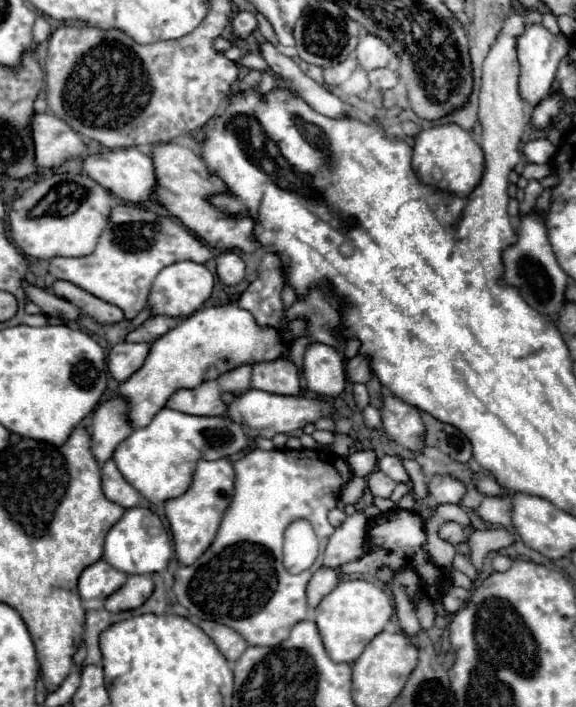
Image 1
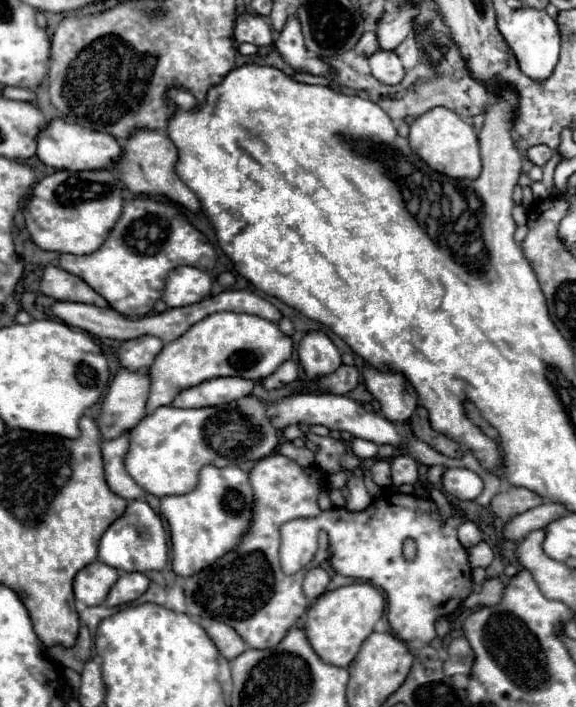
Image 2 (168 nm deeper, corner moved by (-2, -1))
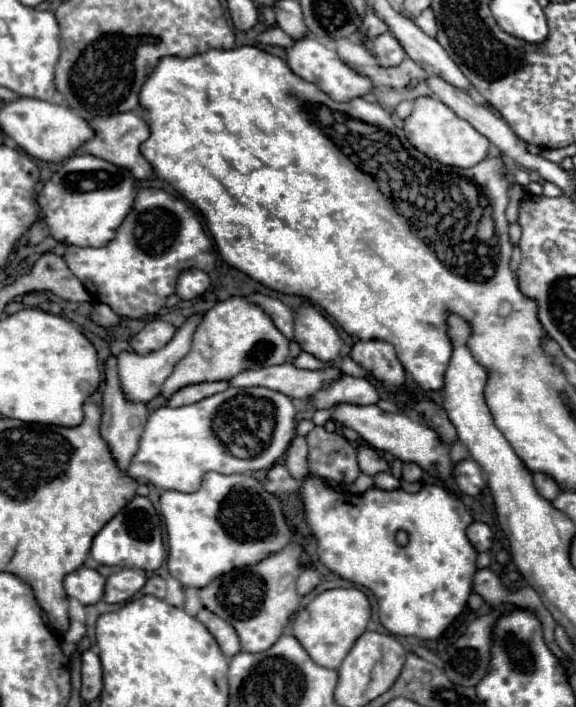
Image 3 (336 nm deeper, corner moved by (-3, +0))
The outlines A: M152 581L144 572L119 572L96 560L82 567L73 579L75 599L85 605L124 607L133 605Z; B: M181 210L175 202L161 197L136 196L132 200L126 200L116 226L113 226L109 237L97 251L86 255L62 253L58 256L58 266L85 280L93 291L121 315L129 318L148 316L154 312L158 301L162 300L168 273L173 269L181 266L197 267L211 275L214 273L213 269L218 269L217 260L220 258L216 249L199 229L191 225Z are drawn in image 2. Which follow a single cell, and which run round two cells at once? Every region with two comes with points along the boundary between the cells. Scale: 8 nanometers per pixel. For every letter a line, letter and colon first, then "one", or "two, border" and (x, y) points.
A: two, border (120, 573), (109, 588), (104, 598), (105, 603)
B: one

